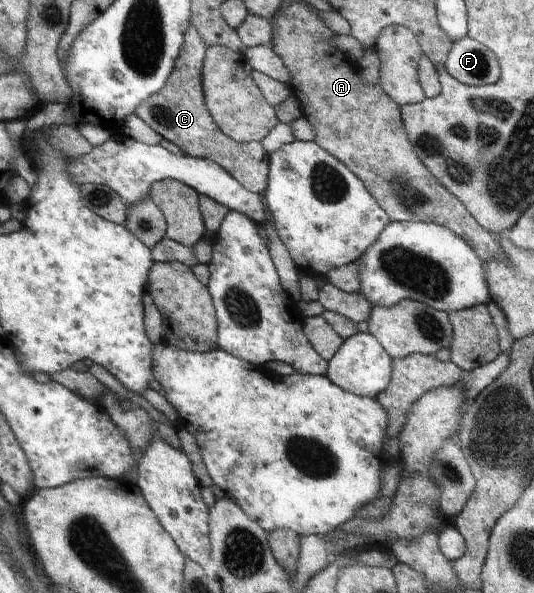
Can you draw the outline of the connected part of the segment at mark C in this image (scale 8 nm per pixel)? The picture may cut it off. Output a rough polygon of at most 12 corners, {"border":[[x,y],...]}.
{"border":[[189,25],[174,70],[134,109],[184,155],[216,162],[262,194],[269,156],[208,112],[207,46]]}

